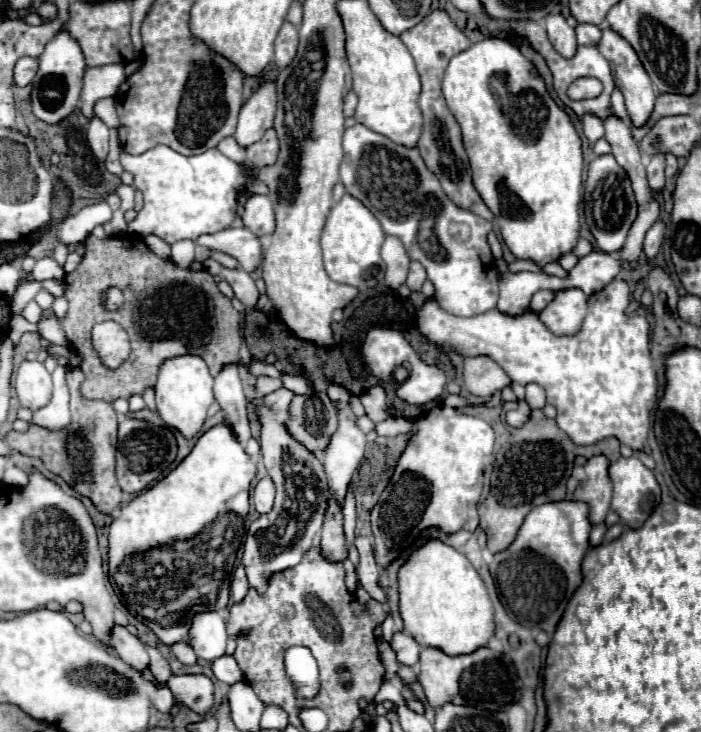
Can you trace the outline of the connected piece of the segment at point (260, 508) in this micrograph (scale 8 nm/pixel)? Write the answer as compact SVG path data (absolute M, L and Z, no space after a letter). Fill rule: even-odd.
M264 477L254 489L256 511L258 513L268 513L272 509L272 505L274 505L274 497L276 497L276 485L272 483L272 479Z

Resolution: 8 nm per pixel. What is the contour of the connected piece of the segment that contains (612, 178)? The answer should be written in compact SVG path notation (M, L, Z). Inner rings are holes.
M600 155L590 163L584 201L586 201L584 203L586 223L594 235L596 247L604 253L620 251L624 245L624 239L628 235L628 229L632 227L632 223L636 219L636 197L630 187L630 179L628 179L626 171L616 163L616 159L612 155Z

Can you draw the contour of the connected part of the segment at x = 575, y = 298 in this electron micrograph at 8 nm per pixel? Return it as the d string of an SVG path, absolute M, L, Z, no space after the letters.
M570 287L556 295L556 299L540 313L540 319L556 333L556 335L572 335L580 329L582 319L586 315L588 297L584 291Z

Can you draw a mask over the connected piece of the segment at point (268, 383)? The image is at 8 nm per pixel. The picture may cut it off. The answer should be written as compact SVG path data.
M258 377L256 379L256 391L260 395L268 395L280 387L282 387L282 379L272 379L272 377Z

